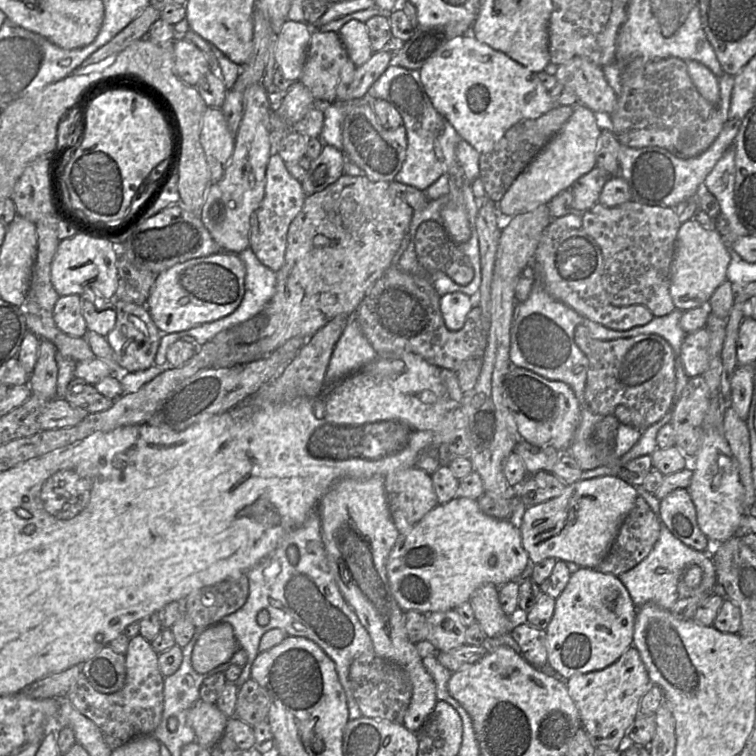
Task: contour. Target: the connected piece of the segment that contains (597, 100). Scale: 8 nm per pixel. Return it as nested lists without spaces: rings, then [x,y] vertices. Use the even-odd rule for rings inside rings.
[[[575,56],[558,65],[556,79],[571,88],[581,103],[594,113],[613,112],[618,96],[609,85],[602,67],[582,56]]]

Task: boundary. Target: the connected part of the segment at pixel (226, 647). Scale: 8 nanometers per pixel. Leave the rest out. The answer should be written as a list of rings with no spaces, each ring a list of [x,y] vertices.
[[[220,621],[203,630],[192,651],[192,666],[199,674],[206,674],[231,660],[239,647],[231,624]]]

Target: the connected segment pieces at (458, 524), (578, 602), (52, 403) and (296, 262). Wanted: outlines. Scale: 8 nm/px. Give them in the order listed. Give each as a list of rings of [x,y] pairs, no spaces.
[[[457,496],[447,503],[438,503],[406,534],[400,534],[387,558],[387,577],[400,608],[424,614],[449,611],[470,601],[473,593],[486,583],[501,587],[510,581],[520,582],[521,574],[529,565],[529,555],[522,545],[518,524],[513,520],[486,515],[475,499]]]
[[[582,567],[577,571],[573,572],[570,579],[561,592],[561,594],[556,598],[555,609],[552,619],[546,630],[546,642],[547,642],[547,652],[548,652],[548,664],[552,666],[557,672],[559,672],[564,678],[569,680],[575,674],[588,673],[596,670],[601,670],[618,660],[618,658],[633,645],[634,638],[634,627],[637,615],[637,608],[629,594],[629,591],[624,586],[622,581],[618,576],[613,574],[606,574],[600,572],[595,568]]]
[[[55,398],[49,400],[38,417],[38,422],[43,430],[62,429],[80,423],[88,413],[72,406],[65,399]]]
[[[342,175],[323,191],[307,196],[303,207],[289,226],[284,264],[276,272],[276,290],[266,307],[258,313],[258,337],[252,342],[235,342],[217,366],[247,364],[270,355],[293,337],[312,337],[339,315],[354,315],[374,283],[392,265],[401,241],[409,231],[414,213],[389,187],[389,182],[374,182],[363,176]]]

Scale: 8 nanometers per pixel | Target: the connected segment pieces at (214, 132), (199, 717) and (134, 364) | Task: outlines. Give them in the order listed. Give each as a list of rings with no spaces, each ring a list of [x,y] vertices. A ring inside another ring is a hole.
[[[208,107],[205,110],[200,143],[210,170],[211,183],[216,183],[222,178],[235,145],[235,136],[229,130],[221,109]]]
[[[198,700],[188,711],[189,725],[194,730],[196,742],[211,750],[225,733],[228,719],[216,706]]]
[[[115,300],[116,322],[114,328],[105,337],[114,351],[115,362],[121,373],[132,373],[154,366],[162,334],[153,322],[146,306]]]

